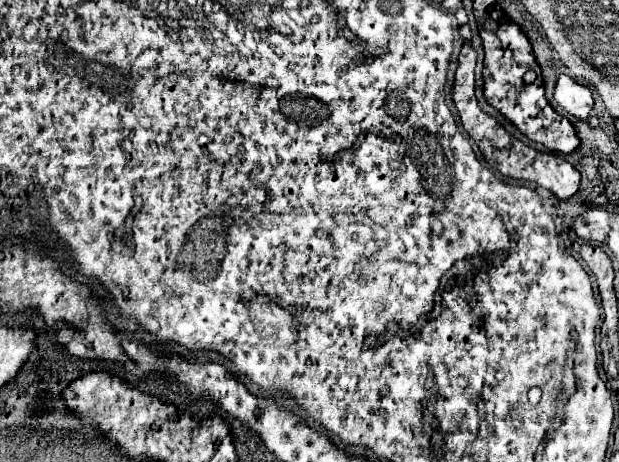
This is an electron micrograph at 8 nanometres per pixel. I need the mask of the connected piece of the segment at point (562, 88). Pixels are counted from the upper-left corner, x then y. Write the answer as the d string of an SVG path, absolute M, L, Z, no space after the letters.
M561 75L555 85L555 101L573 117L585 121L593 109L593 95L591 89L579 85L567 75Z

